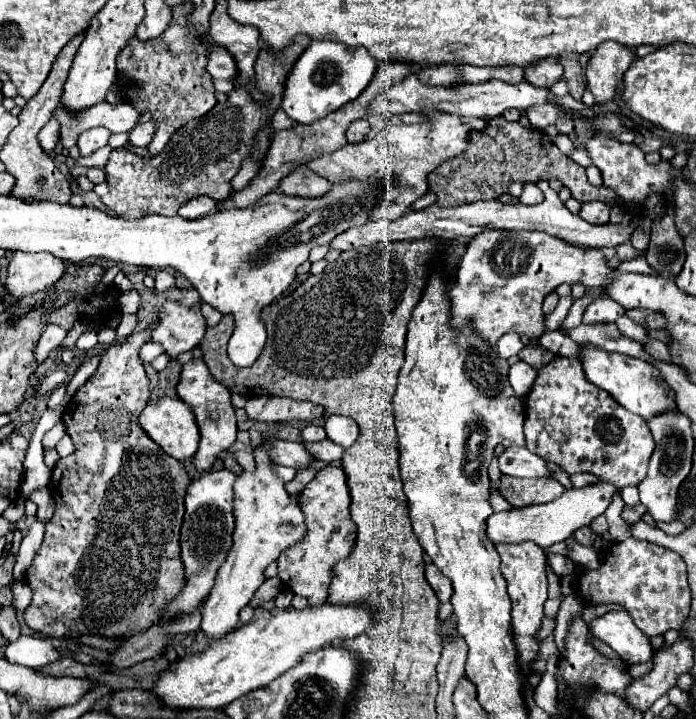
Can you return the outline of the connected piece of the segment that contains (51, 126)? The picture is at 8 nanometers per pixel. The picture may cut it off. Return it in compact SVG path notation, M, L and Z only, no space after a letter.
M50 119L48 121L48 125L40 131L40 135L38 135L38 141L42 143L42 147L50 153L54 147L56 147L56 137L58 137L58 129L60 129L60 125L58 125L58 119Z

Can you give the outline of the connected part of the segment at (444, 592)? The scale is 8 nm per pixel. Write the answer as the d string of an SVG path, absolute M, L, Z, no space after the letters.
M428 563L428 565L424 567L424 575L426 575L426 581L430 583L430 587L434 589L436 597L438 597L442 603L444 603L444 601L450 601L450 597L452 597L452 583L450 583L448 577L444 577L444 575L440 573L440 569L436 569L434 563Z

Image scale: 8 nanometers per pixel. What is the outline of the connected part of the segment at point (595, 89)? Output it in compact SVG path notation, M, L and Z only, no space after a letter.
M602 43L590 57L586 67L588 89L596 97L596 103L606 103L616 95L622 77L630 63L636 59L634 49L626 49L618 43Z

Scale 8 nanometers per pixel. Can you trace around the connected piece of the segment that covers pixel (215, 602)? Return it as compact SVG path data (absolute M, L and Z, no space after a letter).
M254 449L254 471L242 471L234 481L234 537L226 561L218 569L218 579L202 607L202 631L210 639L224 637L238 625L238 613L250 603L264 581L264 569L282 551L296 545L306 535L306 521L300 505L290 499L284 481L276 475L266 449Z

